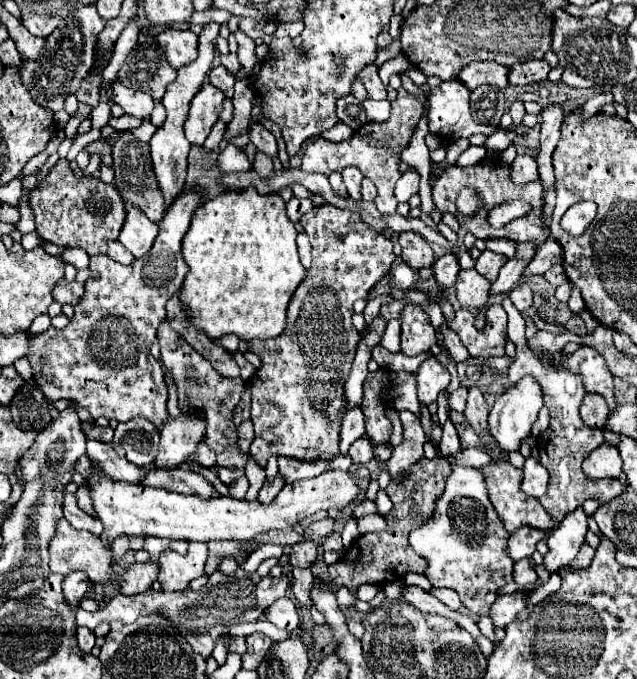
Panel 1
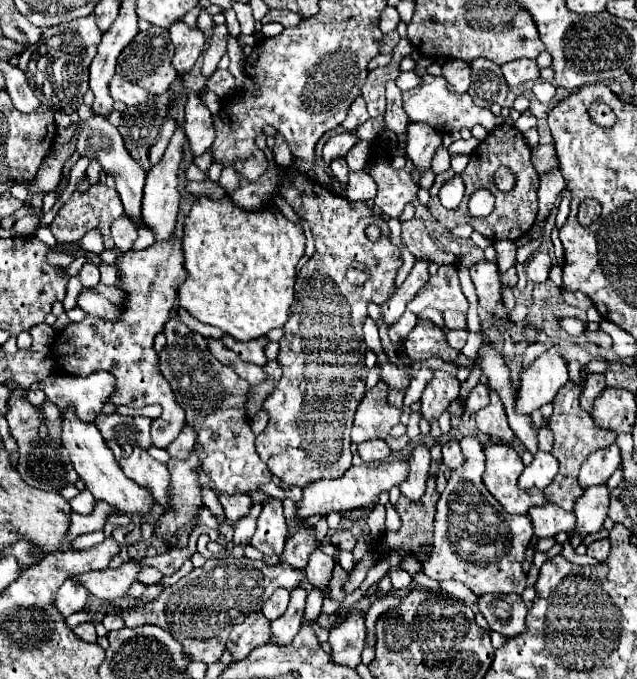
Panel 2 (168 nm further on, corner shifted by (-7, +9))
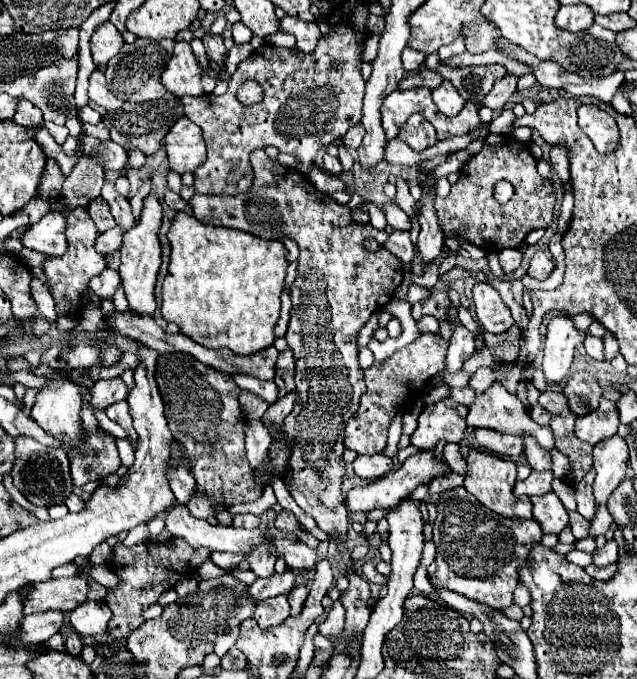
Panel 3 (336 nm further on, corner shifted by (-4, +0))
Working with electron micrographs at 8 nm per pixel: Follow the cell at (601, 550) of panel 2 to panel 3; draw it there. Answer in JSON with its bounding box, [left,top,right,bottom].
[594,539,618,567]

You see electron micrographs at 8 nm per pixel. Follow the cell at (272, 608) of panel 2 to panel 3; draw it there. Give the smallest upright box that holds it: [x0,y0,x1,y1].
[254,595,290,629]

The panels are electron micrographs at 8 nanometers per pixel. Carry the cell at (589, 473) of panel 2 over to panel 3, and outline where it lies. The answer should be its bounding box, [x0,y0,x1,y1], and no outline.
[576,471,594,521]

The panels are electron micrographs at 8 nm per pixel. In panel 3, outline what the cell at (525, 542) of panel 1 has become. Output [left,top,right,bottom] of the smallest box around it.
[532,491,568,533]

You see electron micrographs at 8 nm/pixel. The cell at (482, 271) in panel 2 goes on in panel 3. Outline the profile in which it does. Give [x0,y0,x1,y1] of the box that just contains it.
[474,283,514,333]

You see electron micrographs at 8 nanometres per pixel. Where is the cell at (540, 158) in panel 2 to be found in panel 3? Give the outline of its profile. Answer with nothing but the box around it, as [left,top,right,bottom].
[550,145,570,183]

